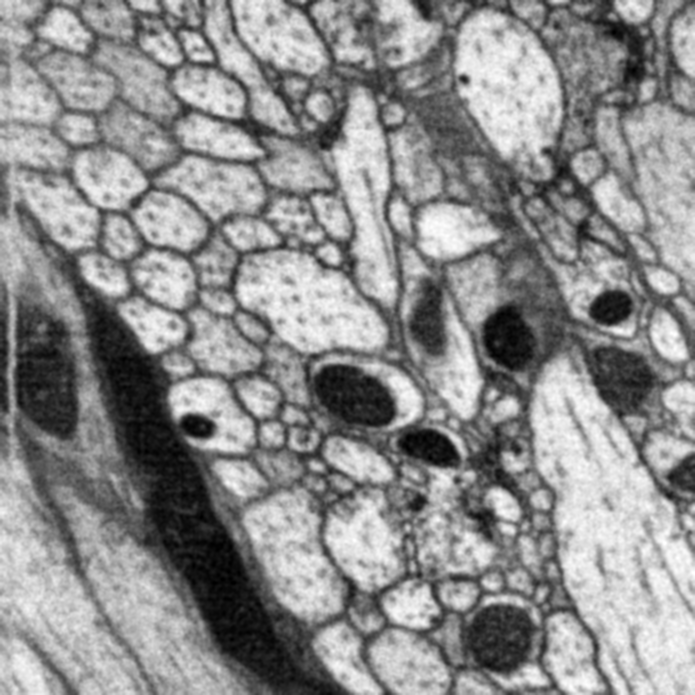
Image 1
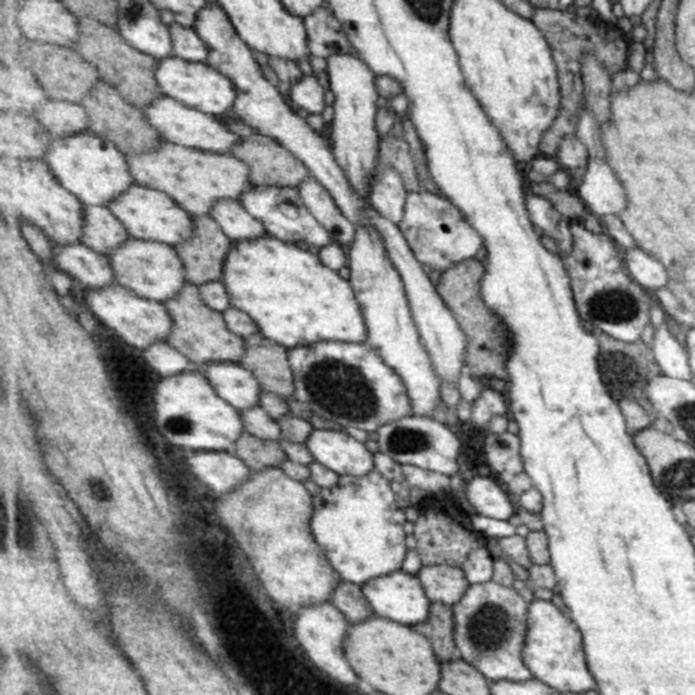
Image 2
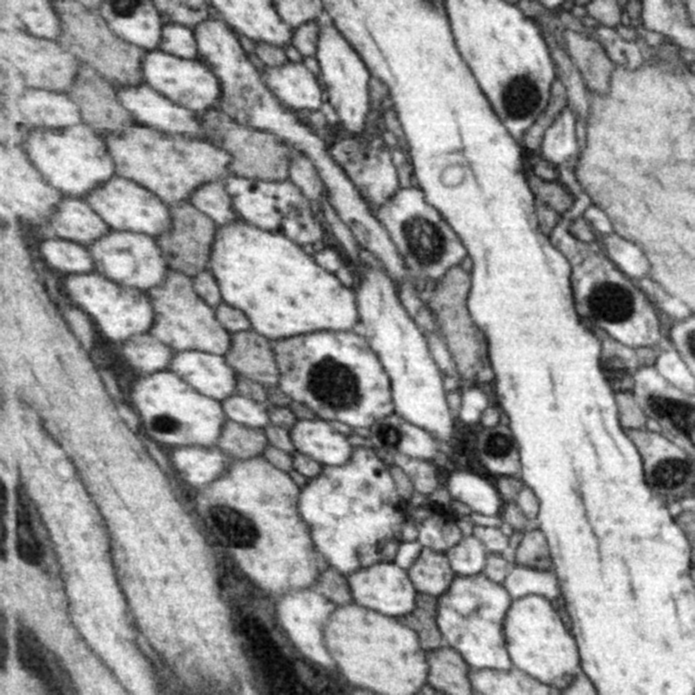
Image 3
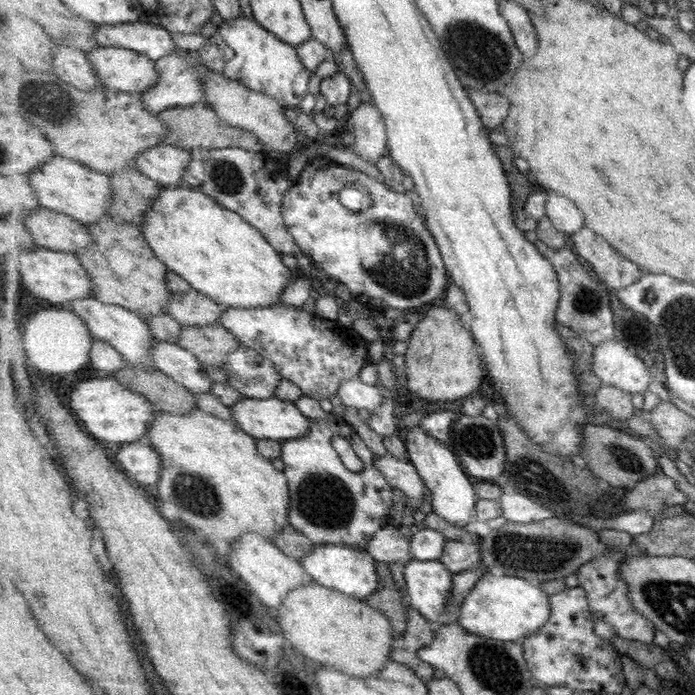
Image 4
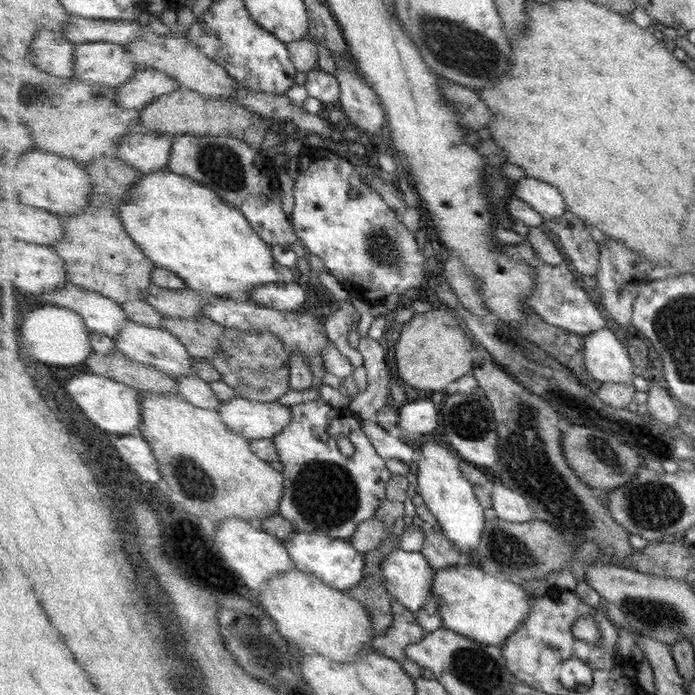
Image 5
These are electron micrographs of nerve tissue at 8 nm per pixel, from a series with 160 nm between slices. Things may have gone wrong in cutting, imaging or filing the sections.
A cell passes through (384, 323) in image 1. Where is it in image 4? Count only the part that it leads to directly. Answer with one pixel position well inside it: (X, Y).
(227, 260)

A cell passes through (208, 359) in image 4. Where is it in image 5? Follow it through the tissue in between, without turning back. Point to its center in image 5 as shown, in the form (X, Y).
(200, 335)

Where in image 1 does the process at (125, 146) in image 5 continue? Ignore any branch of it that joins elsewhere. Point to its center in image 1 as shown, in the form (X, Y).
(247, 234)

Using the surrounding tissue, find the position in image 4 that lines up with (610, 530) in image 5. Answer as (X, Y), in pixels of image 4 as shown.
(613, 519)

